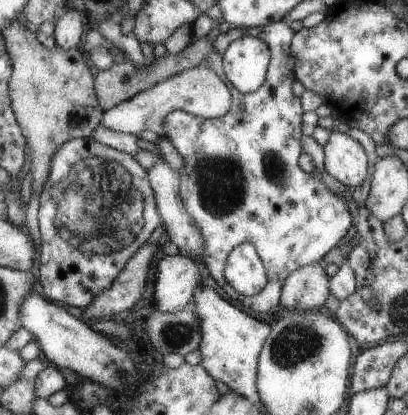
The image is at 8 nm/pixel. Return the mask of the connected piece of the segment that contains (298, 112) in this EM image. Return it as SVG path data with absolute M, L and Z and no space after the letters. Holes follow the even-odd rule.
M275 21L268 25L258 27L230 28L227 32L219 34L213 41L212 49L206 56L206 60L203 61L203 63L205 63L208 67L211 67L211 70L215 71L215 74L217 74L217 76L221 78L221 81L227 86L227 89L230 92L229 110L227 110L224 116L212 119L196 117L186 113L185 111L171 111L162 122L163 135L166 136L184 162L183 167L178 170L180 174L178 191L179 196L183 201L183 206L185 207L187 214L193 219L196 227L199 229L200 237L204 244L204 249L202 250L200 258L201 263L207 268L208 273L211 275L211 278L215 280L217 286L219 286L219 288L221 288L221 290L223 290L223 292L225 292L231 300L237 300L237 302L240 302L243 306L245 306L245 308L253 308L253 310L257 310L257 312L265 312L265 310L271 310L273 306L277 306L277 302L280 302L279 288L284 286L284 281L287 280L288 276L297 269L300 269L302 266L312 265L313 263L317 263L317 260L321 260L321 258L323 258L323 254L327 254L327 252L329 252L329 250L331 250L331 248L333 248L335 244L343 238L343 236L347 236L345 232L347 232L347 230L349 230L349 226L351 226L349 206L347 206L345 198L343 198L343 196L339 196L339 194L329 191L329 189L325 187L325 184L323 184L323 180L321 180L319 173L312 172L305 174L305 172L301 172L301 170L299 170L299 166L297 166L297 158L299 158L299 154L301 154L299 136L301 136L301 115L303 114L303 110L301 110L301 104L299 104L299 97L295 98L295 96L293 96L293 92L291 92L291 82L294 80L294 72L291 72L291 69L293 69L294 66L293 62L291 62L291 58L289 58L289 42L291 42L291 36L293 36L293 32L289 30L289 24L284 23L283 21ZM244 36L251 36L259 38L259 40L263 40L270 50L270 62L266 69L264 80L257 90L255 89L250 93L241 94L241 92L237 91L237 89L233 87L223 72L222 54L225 52L225 49L229 46L230 42ZM241 243L251 243L254 246L254 249L266 270L266 283L263 290L251 296L243 296L237 291L234 291L233 288L227 284L227 281L223 276L223 269L227 255L231 252L232 248L235 248L235 246Z

